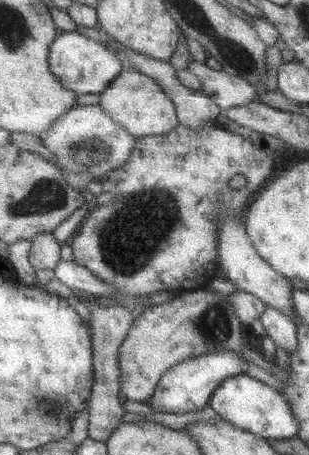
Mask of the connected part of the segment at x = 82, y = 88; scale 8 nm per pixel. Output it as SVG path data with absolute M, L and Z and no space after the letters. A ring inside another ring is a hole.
M77 31L61 34L52 42L51 65L52 71L65 84L65 87L80 95L102 95L126 69L114 51L109 50L101 42L91 40Z

